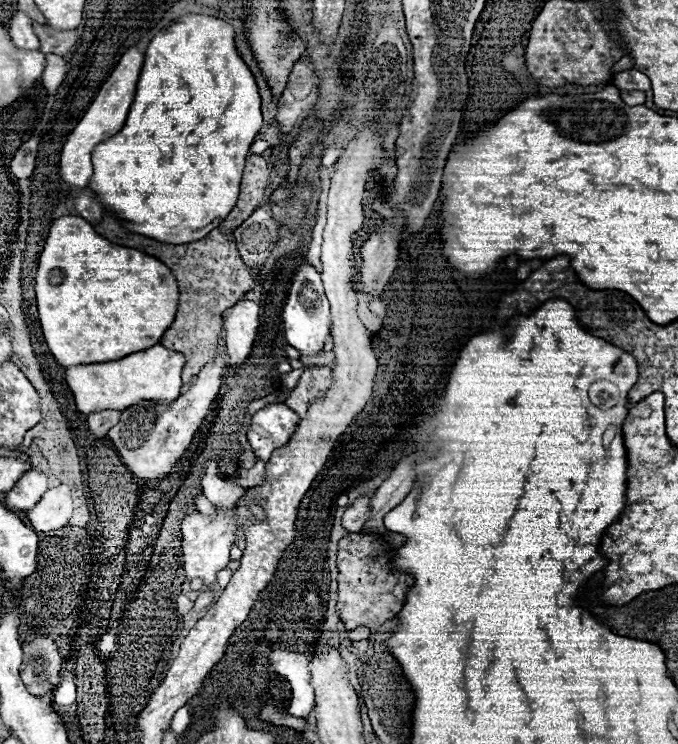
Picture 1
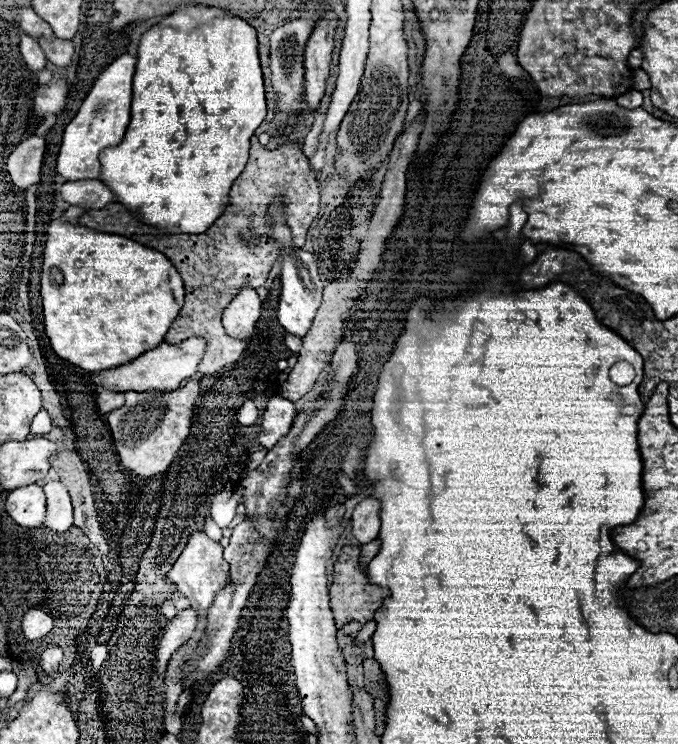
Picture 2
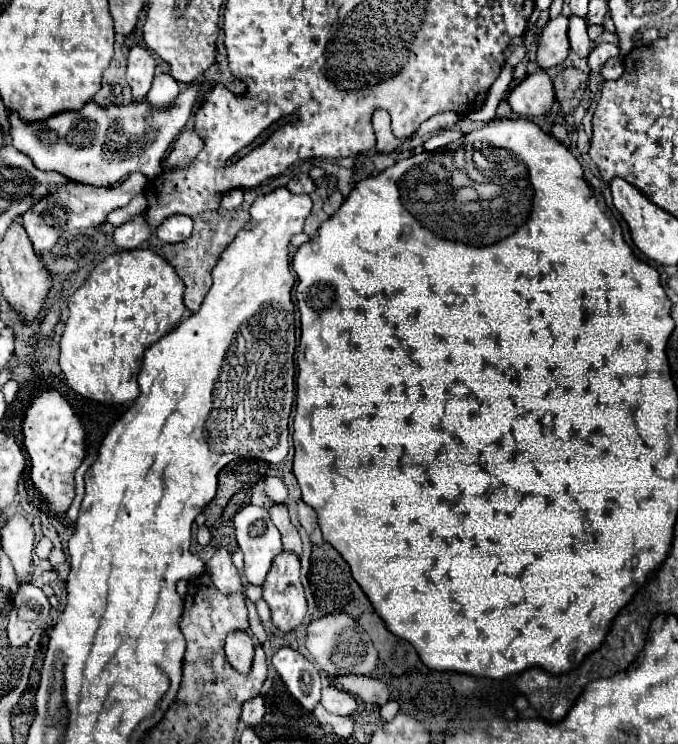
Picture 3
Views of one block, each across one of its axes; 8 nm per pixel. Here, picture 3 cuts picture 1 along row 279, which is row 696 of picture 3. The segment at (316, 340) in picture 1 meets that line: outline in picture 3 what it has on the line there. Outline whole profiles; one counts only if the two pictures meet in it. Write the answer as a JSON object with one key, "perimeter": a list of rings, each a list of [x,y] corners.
{"perimeter":[[[282,646],[274,652],[272,666],[284,680],[290,694],[306,710],[312,710],[320,702],[320,670],[306,656],[290,646]]]}

